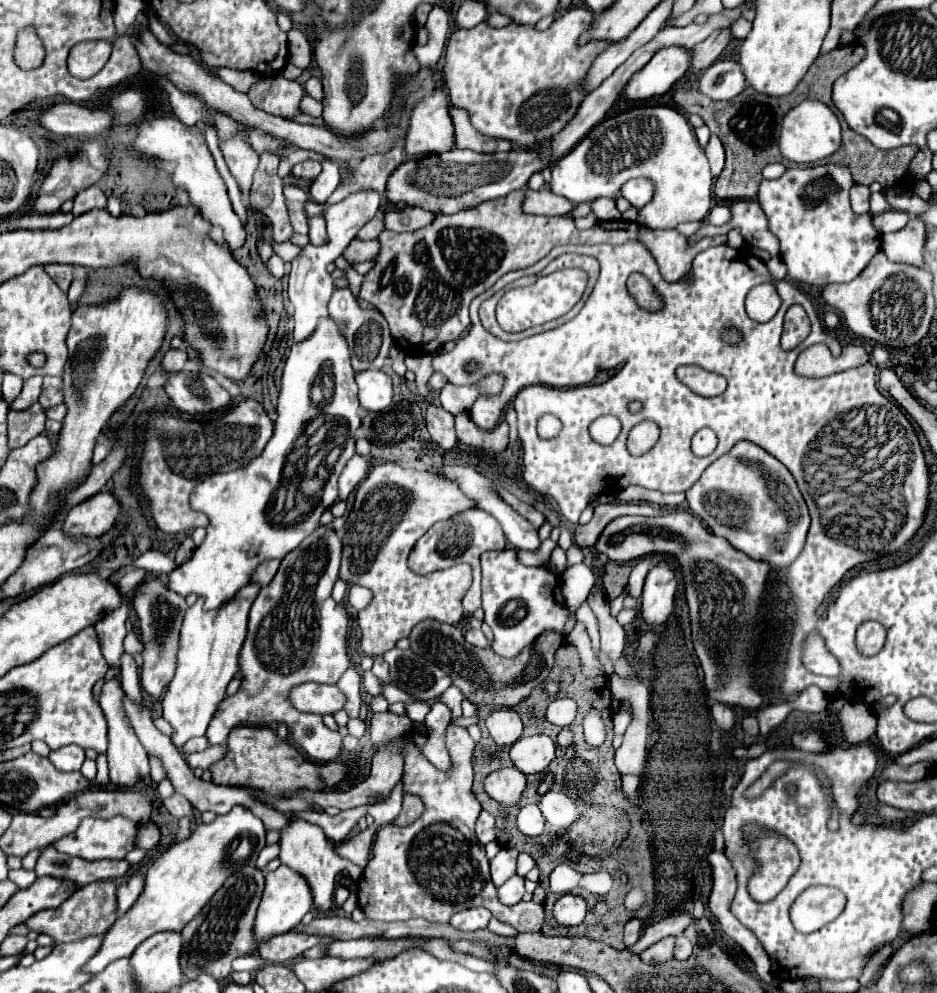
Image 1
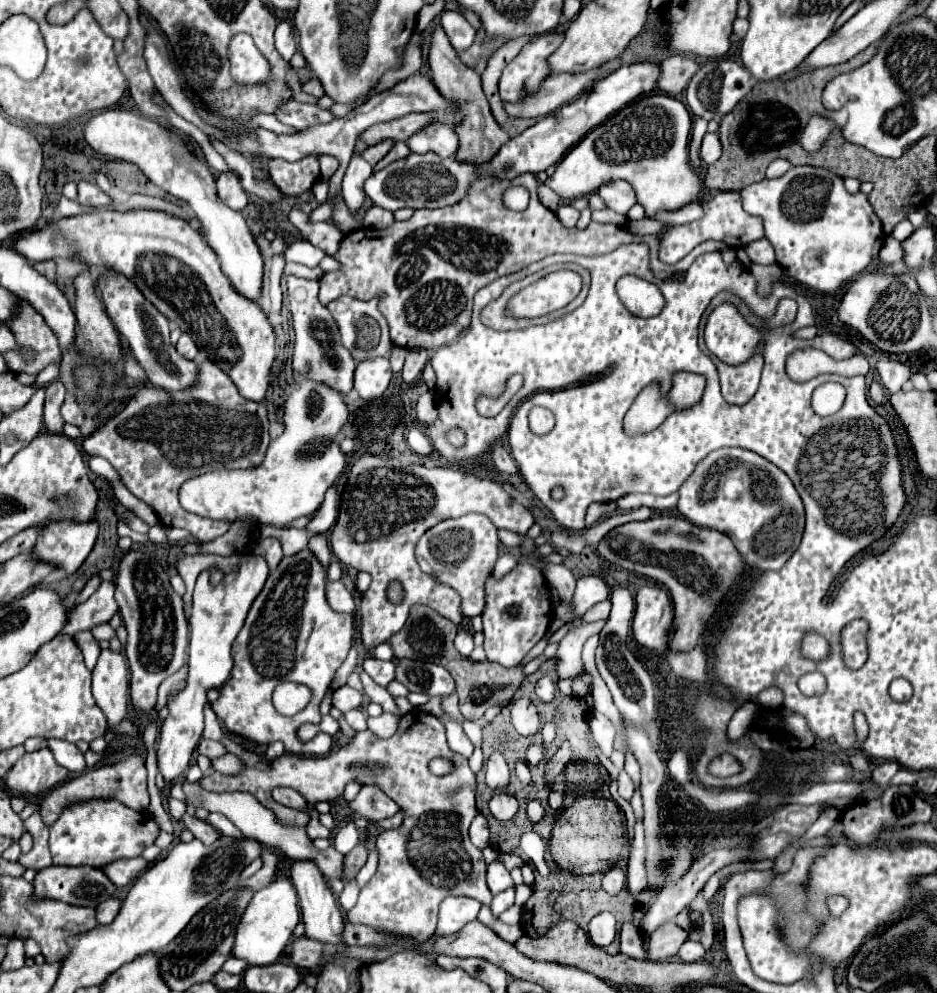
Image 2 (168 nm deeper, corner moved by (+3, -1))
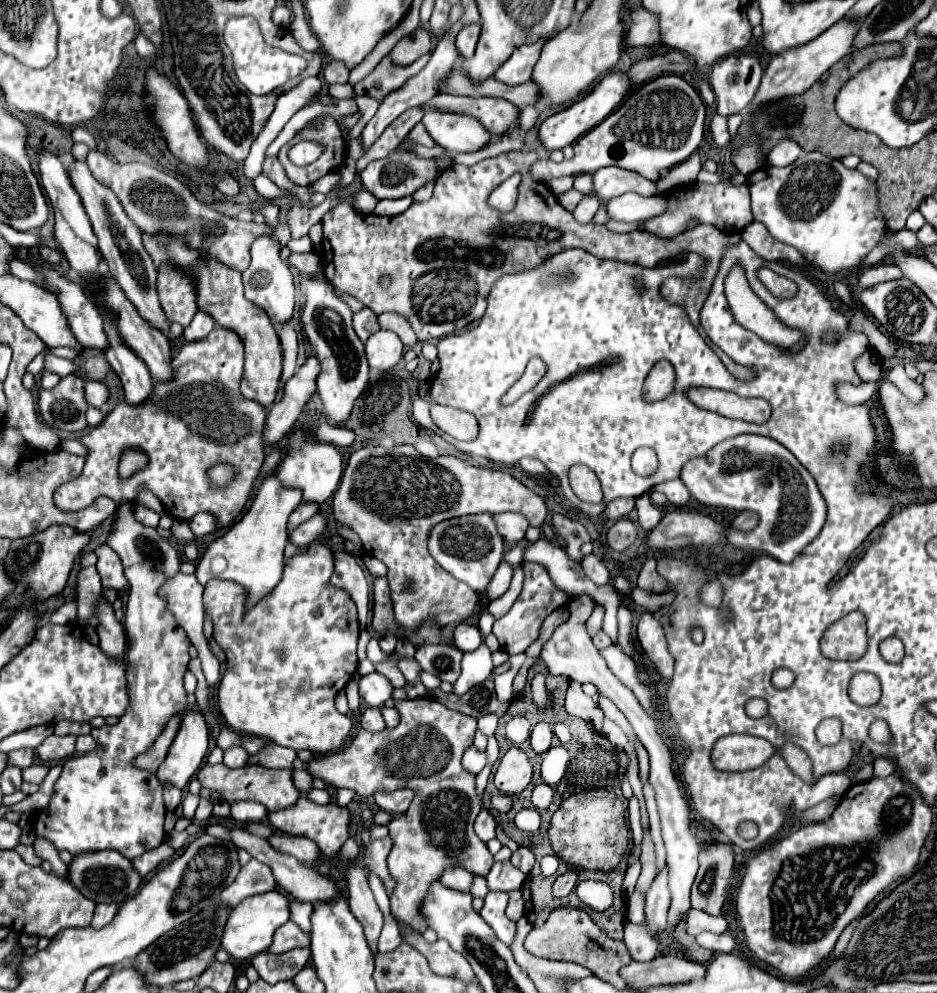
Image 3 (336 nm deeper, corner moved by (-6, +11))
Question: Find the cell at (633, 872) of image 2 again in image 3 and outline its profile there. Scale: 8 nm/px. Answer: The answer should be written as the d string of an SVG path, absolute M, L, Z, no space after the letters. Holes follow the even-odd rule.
M634 892L632 898L628 900L628 922L632 922L632 924L644 922L644 902L638 892Z

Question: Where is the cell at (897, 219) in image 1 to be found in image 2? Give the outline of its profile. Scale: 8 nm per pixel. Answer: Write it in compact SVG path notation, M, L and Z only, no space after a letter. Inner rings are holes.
M903 220L903 222L899 222L899 224L893 228L893 232L891 232L889 236L893 236L895 240L899 240L899 242L901 242L901 240L905 240L913 230L915 230L915 228L913 228L913 224L911 224L909 220Z

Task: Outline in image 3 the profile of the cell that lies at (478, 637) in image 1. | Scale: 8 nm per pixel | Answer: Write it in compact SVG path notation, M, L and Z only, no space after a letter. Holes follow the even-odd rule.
M462 622L454 630L454 644L462 652L472 652L482 644L482 634L474 622Z

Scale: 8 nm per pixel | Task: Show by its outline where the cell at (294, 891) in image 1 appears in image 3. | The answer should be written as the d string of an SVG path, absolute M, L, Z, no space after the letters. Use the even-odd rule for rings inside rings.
M276 888L274 892L266 892L266 894L256 894L250 898L244 898L238 906L234 906L234 910L230 912L226 926L224 926L224 934L222 934L222 942L220 946L234 958L234 960L250 960L252 956L260 954L266 950L266 946L270 946L272 942L272 934L278 926L286 924L290 918L290 910L288 910L288 896Z

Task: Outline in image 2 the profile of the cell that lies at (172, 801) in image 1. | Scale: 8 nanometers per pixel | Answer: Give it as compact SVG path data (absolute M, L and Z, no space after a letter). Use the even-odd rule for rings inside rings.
M183 814L183 816L179 818L179 822L181 822L187 830L191 830L191 832L193 832L193 836L195 836L195 838L199 838L201 842L205 842L207 846L209 846L209 844L213 844L213 842L219 838L219 832L217 832L211 824L203 822L203 820L195 818L195 816Z

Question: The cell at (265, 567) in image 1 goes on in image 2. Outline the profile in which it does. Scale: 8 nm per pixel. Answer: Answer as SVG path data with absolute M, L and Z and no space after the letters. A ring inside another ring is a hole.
M265 538L265 540L261 540L261 542L255 546L253 552L259 554L259 556L263 556L263 558L267 560L269 570L277 568L277 564L279 564L281 558L283 558L283 550L281 550L281 544L279 544L277 538Z

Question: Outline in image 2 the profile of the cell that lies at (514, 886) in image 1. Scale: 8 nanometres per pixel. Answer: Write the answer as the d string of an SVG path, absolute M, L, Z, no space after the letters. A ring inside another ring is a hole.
M511 886L511 888L507 888L507 890L499 892L499 894L495 894L493 904L491 904L491 912L493 912L493 916L499 916L507 908L511 908L513 904L515 904L515 886Z

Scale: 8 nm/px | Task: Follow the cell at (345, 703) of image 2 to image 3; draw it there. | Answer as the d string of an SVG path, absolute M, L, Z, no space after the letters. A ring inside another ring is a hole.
M378 672L362 676L360 680L360 696L372 708L382 708L392 698L392 690L392 682Z

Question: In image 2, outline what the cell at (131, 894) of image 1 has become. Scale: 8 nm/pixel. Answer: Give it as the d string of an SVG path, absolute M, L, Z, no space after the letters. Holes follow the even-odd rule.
M107 898L97 906L97 922L99 924L109 924L121 910L121 900L119 898Z

